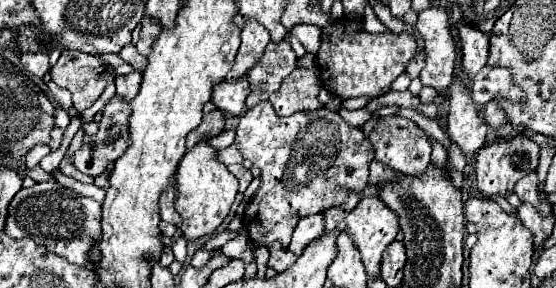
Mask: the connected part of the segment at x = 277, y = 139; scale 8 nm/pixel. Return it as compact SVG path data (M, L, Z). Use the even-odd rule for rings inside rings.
M270 101L258 103L256 107L248 109L240 117L234 145L244 155L244 159L252 161L252 165L262 169L262 177L260 177L262 185L252 197L250 205L246 207L244 227L250 233L252 241L266 247L270 247L276 241L288 247L292 239L292 231L302 217L326 211L326 207L338 203L338 195L334 195L334 187L338 183L342 183L342 187L350 187L350 191L360 193L368 185L368 167L370 167L368 159L374 161L374 147L370 147L362 129L348 125L336 111L330 111L326 107L316 111L300 111L290 117L278 117Z

